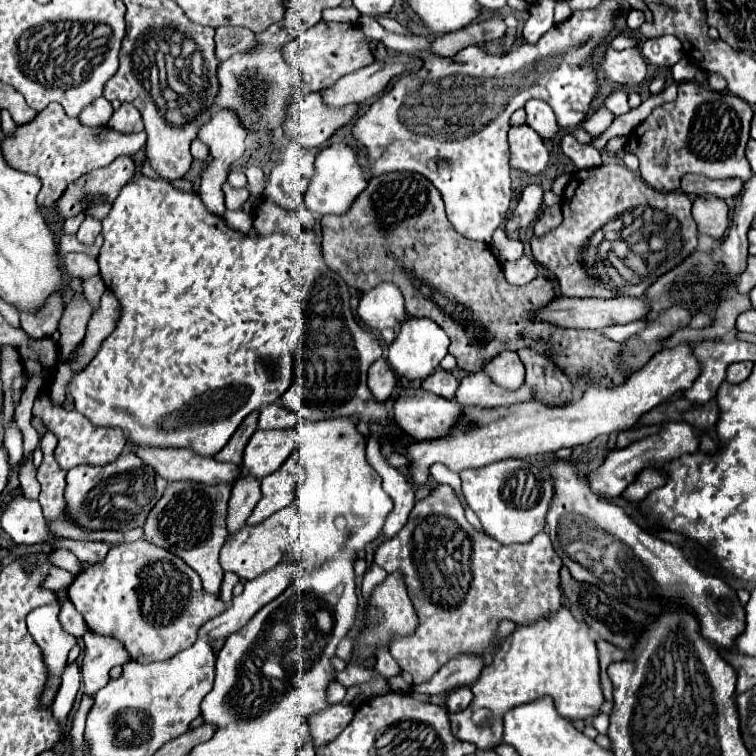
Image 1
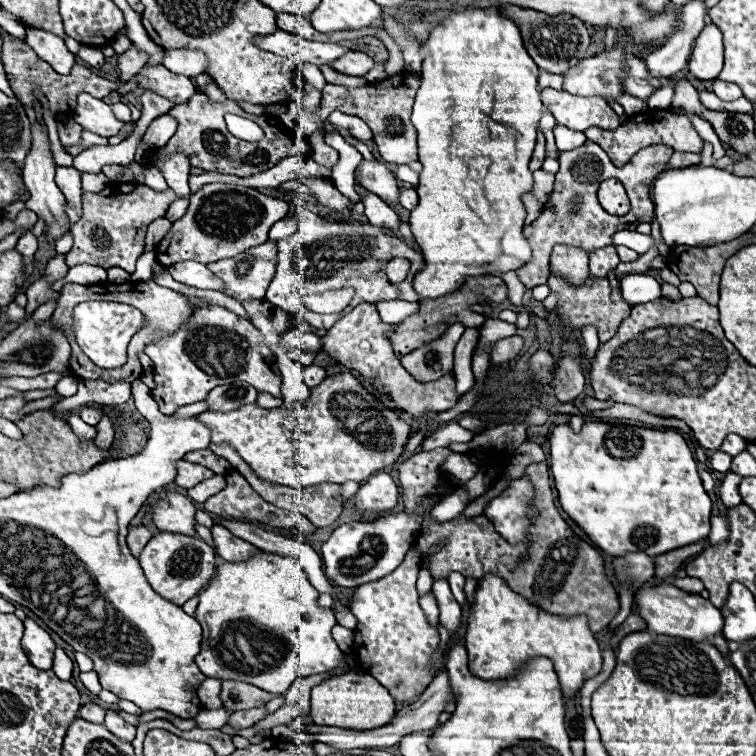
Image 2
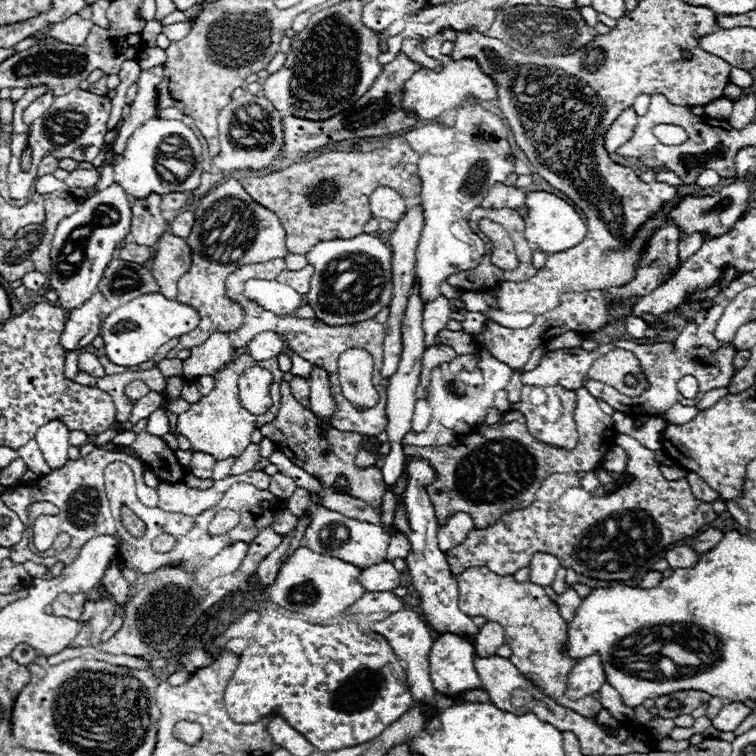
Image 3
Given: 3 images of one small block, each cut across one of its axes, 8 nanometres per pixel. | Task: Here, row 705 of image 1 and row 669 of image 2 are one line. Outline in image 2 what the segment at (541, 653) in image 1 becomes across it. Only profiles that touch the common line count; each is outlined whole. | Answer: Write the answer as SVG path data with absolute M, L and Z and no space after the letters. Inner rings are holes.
M484 576L476 588L468 616L466 650L470 672L482 680L502 680L518 674L518 670L532 658L550 658L558 674L562 694L568 700L576 698L582 684L598 676L602 670L602 652L594 634L588 630L586 616L552 616L512 592L496 576Z

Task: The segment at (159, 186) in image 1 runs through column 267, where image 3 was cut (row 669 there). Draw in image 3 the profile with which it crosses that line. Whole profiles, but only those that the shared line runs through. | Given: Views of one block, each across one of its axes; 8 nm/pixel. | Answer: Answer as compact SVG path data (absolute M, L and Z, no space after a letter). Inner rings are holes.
M284 608L262 612L250 646L242 652L240 659L238 657L238 668L228 682L224 702L232 720L240 724L252 724L270 714L282 716L312 746L324 752L370 742L392 722L404 716L414 704L406 670L386 638L372 640L358 628L356 622L340 622L330 626L308 624Z

